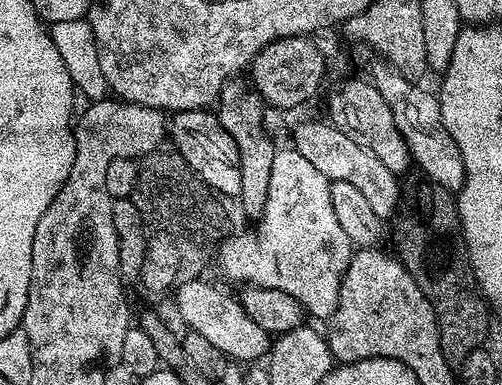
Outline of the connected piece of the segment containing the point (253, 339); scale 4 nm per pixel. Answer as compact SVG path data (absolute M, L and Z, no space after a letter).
M205 278L187 279L179 282L176 288L174 303L178 306L178 315L187 324L189 330L198 331L200 337L205 337L211 345L216 345L220 353L224 353L227 360L237 361L239 364L248 365L258 361L269 352L272 346L272 336L244 313L233 294L221 291L210 283L205 283Z

